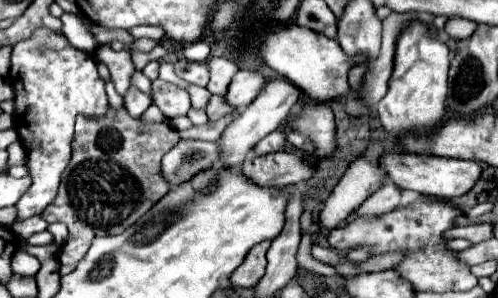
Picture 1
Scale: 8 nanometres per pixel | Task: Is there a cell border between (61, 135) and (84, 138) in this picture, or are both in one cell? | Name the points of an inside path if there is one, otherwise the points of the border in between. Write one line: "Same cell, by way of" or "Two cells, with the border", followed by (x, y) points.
Two cells, with the border (42, 213), (58, 195), (62, 172), (65, 172), (66, 166), (68, 166), (72, 159), (75, 119), (79, 115), (103, 116), (109, 107)

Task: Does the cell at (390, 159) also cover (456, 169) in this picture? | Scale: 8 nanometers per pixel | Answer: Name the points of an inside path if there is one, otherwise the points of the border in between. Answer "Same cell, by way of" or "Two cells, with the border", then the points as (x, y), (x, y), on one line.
Same cell, by way of (422, 182), (445, 171)

